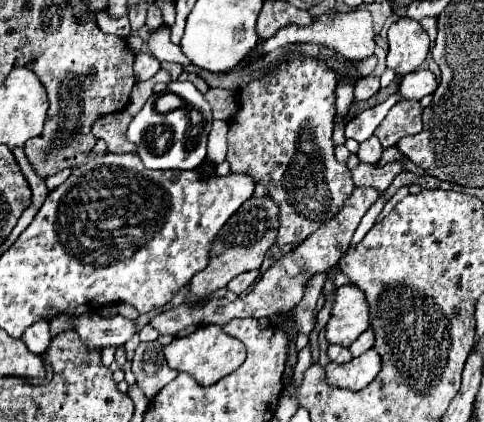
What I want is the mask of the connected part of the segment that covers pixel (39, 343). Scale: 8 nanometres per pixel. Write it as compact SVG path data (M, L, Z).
M36 321L30 325L30 329L26 329L26 333L20 337L24 341L24 345L36 353L36 355L42 355L52 339L50 335L50 327L46 321Z

